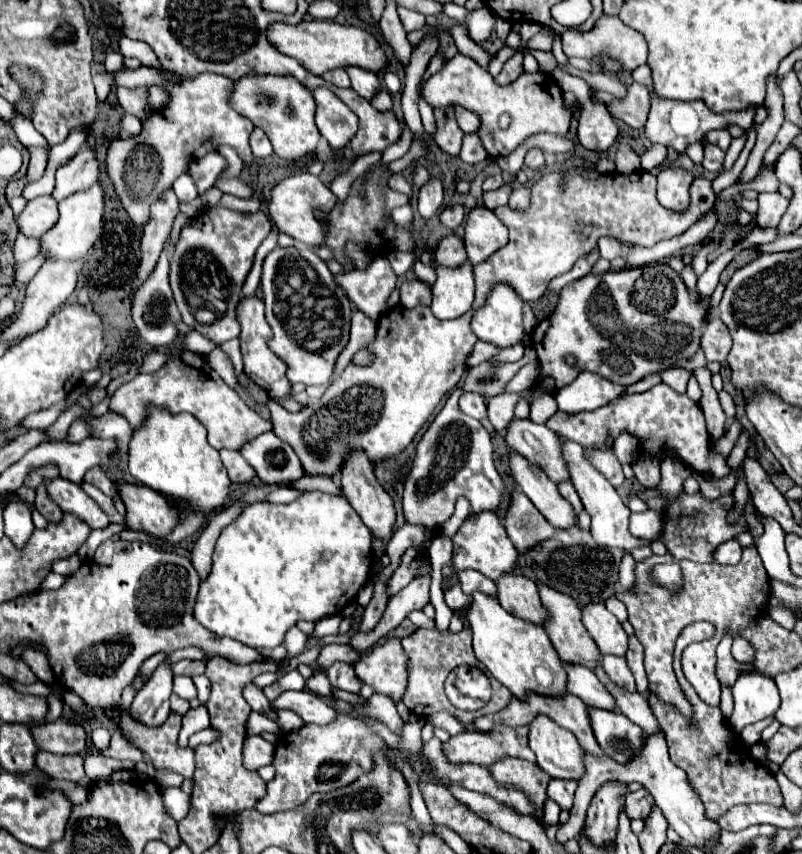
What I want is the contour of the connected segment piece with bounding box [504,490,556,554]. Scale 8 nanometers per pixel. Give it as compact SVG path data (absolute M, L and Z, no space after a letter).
M522 490L512 492L512 504L508 508L504 526L508 538L522 554L538 546L540 542L550 540L556 532L548 524L548 520L536 510L536 506L528 500L528 496L522 496Z

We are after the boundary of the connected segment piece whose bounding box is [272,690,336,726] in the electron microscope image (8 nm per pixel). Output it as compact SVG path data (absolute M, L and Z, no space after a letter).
M308 690L302 692L284 692L280 694L274 704L274 710L278 708L290 708L294 710L306 724L318 724L318 726L326 726L332 724L336 720L336 710L332 710L324 698L314 696Z

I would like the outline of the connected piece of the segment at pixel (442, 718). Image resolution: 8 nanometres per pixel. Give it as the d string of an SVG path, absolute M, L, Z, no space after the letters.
M438 712L432 716L426 716L425 722L430 722L435 728L442 728L450 732L451 736L457 735L464 731L464 726L460 721L448 713Z

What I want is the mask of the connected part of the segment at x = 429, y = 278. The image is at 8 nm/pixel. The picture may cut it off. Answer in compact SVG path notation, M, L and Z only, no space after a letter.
M416 257L413 269L418 279L428 283L431 287L434 285L437 278L434 268L430 265L424 265L420 259Z

